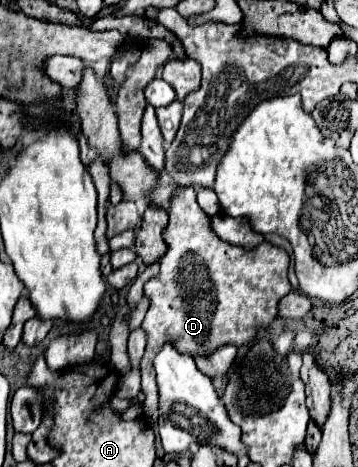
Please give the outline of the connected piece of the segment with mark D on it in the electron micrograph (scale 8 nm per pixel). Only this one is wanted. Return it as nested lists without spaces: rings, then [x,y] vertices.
[[[193,185],[175,187],[171,195],[171,205],[169,205],[169,223],[163,229],[163,241],[167,245],[167,251],[159,259],[161,269],[153,279],[145,283],[145,293],[151,299],[151,305],[141,323],[141,327],[147,331],[147,347],[145,347],[145,355],[141,359],[139,371],[141,371],[141,389],[147,395],[143,403],[145,417],[151,423],[155,423],[159,413],[155,369],[151,369],[151,361],[155,353],[159,353],[159,349],[163,347],[163,341],[171,341],[175,349],[179,349],[181,353],[191,353],[191,355],[207,353],[207,349],[217,349],[219,345],[225,345],[225,343],[247,345],[257,337],[261,329],[265,329],[277,317],[279,299],[291,291],[291,283],[287,279],[287,267],[291,257],[281,247],[271,245],[267,241],[255,245],[253,249],[219,241],[219,237],[215,237],[211,229],[207,229],[207,215],[203,213],[203,209],[199,209],[195,201]]]

